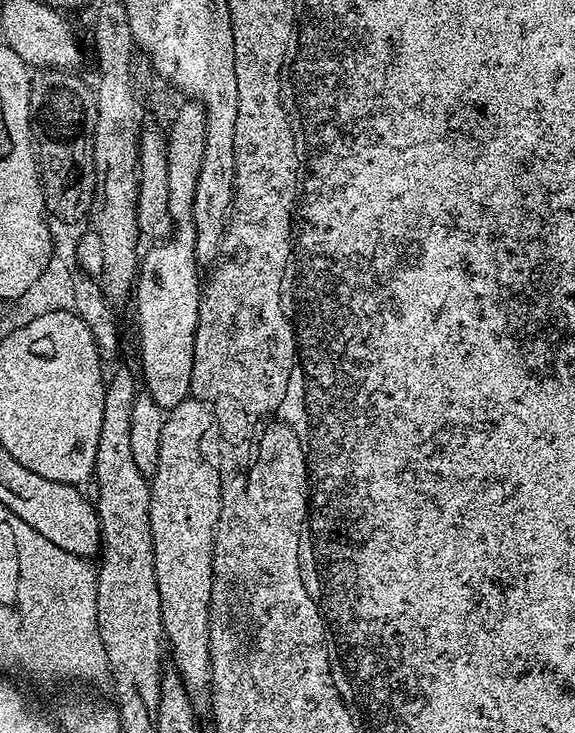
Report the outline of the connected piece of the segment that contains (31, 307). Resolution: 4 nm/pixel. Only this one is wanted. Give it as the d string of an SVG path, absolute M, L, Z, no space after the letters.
M52 196L52 200L44 200L52 256L41 277L22 294L22 298L13 303L10 312L25 322L54 312L73 312L76 316L80 316L94 335L102 376L108 381L118 374L122 362L116 318L101 283L86 275L77 262L78 244L88 231L92 200L90 196L84 196L84 200L76 200L76 196L64 196L64 200L60 200L60 196Z

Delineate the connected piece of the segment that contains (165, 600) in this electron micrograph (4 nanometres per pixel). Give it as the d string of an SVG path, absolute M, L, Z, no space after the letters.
M189 398L183 400L178 406L174 406L165 415L162 426L161 446L158 453L157 470L150 477L150 534L152 535L152 545L154 546L154 574L158 582L158 598L162 606L162 622L164 623L164 634L167 647L170 649L170 656L176 659L175 671L184 680L192 702L196 706L207 705L210 700L210 689L212 687L212 662L213 658L208 647L210 646L210 626L212 625L212 598L214 595L214 577L212 575L212 551L216 545L216 527L220 521L220 473L219 467L215 468L210 461L204 457L204 452L200 449L200 443L204 440L204 431L208 427L213 427L214 417L211 408L203 404L200 400Z

